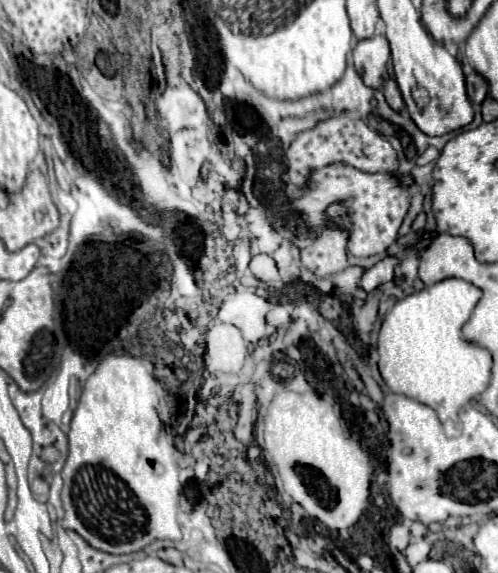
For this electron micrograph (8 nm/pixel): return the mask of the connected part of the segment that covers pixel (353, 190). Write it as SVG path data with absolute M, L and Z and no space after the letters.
M330 165L320 171L314 171L312 181L314 185L310 189L298 191L298 211L310 227L322 227L326 207L334 201L342 201L346 203L350 215L348 251L354 257L372 257L388 251L388 247L396 241L398 229L410 205L410 193L406 187L396 183L390 175L370 175L346 165Z

